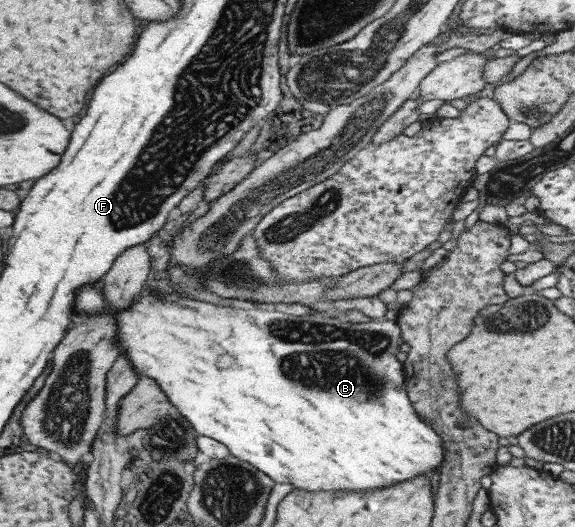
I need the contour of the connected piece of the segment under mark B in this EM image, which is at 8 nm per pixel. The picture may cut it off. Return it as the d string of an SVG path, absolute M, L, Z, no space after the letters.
M147 291L147 293L144 292L140 297L136 298L134 302L135 304L128 306L131 310L122 308L121 314L119 314L121 342L118 342L118 347L120 348L121 353L125 353L125 356L131 360L131 363L134 364L135 370L140 374L141 378L149 377L161 386L167 393L167 396L169 396L170 401L177 407L176 413L181 414L191 423L191 428L197 435L208 436L209 438L214 438L215 440L222 442L228 448L231 456L234 456L237 460L241 460L241 462L248 462L253 468L260 470L263 474L266 474L271 478L274 484L288 482L293 489L297 488L299 490L306 490L307 492L318 492L321 490L341 490L341 492L345 490L345 492L351 492L351 490L373 490L373 488L381 488L381 486L391 486L391 484L395 484L395 482L403 482L403 480L413 478L413 476L429 474L434 468L439 467L440 470L440 464L444 461L443 442L440 439L440 436L435 434L435 431L431 430L431 427L424 423L417 414L415 414L408 396L406 395L406 376L402 367L402 362L397 361L397 358L395 357L395 354L399 351L398 345L400 343L396 320L375 319L365 323L350 323L343 318L336 319L327 318L325 316L317 317L317 315L294 316L258 306L256 306L256 308L234 308L230 306L215 305L213 303L198 301L191 296L182 296L182 294L177 294L172 291L170 291L170 294L154 294L154 292Z

